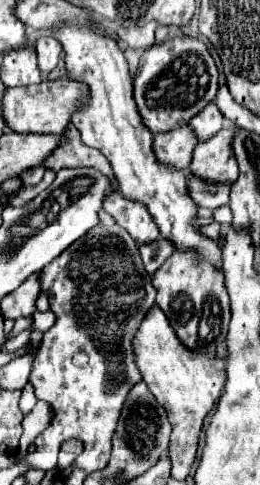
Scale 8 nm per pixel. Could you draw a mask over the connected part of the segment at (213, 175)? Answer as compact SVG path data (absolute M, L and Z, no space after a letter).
M228 127L216 133L208 143L198 143L194 149L190 171L202 179L210 181L236 181L238 179L238 163L232 155L232 135L236 135L240 127Z

